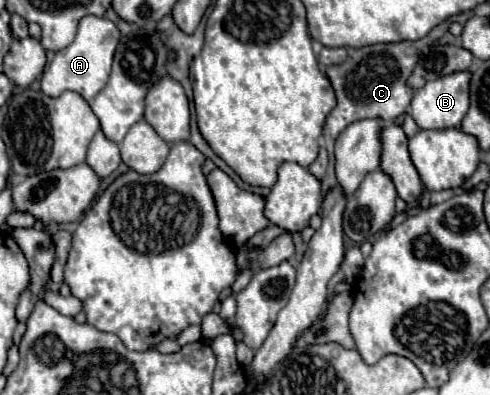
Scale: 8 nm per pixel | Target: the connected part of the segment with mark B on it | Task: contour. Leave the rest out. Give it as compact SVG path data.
M459 71L455 75L445 75L443 79L433 79L425 83L425 87L413 91L413 101L409 107L409 115L421 129L449 129L459 127L461 119L469 109L469 71Z

